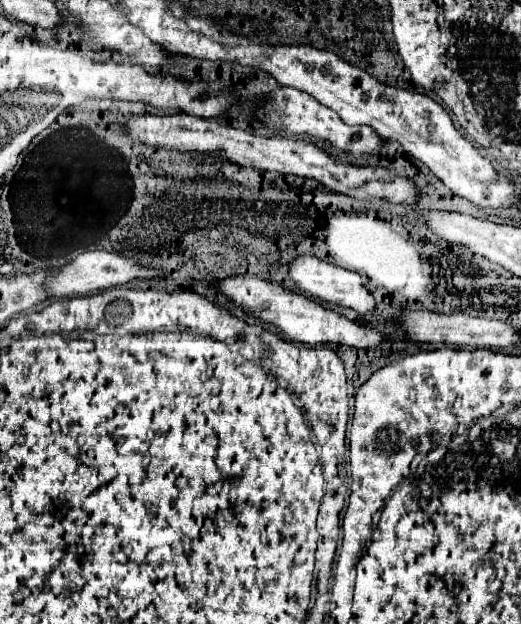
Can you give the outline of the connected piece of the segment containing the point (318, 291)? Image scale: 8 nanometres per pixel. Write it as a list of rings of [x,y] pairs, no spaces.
[[[296,257],[290,263],[288,273],[298,285],[302,285],[304,293],[310,295],[310,297],[318,297],[318,299],[334,303],[334,305],[350,307],[360,315],[366,315],[366,313],[374,311],[374,307],[376,307],[376,301],[374,301],[372,293],[366,289],[364,281],[362,281],[362,277],[358,273],[346,271],[342,267],[336,267],[336,265],[330,265],[330,263],[326,263],[326,261],[318,259],[318,257]]]

